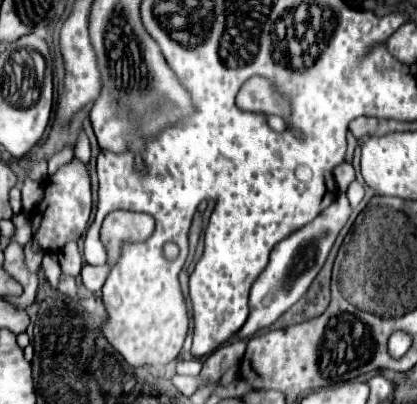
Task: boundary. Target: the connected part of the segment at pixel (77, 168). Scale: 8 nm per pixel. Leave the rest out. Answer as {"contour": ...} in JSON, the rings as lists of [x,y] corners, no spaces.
{"contour":[[[73,158],[71,162],[63,164],[49,178],[49,184],[45,186],[45,196],[37,204],[37,208],[33,210],[33,216],[31,216],[33,238],[41,244],[43,250],[57,252],[67,242],[81,238],[81,234],[87,230],[89,214],[91,214],[91,178],[89,178],[89,170],[79,158]]]}

